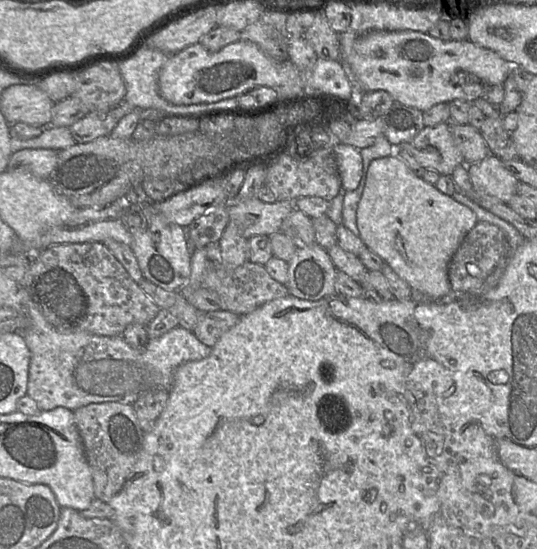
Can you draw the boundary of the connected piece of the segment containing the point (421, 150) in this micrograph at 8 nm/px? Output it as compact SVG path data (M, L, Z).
M449 122L425 126L416 136L396 149L408 151L425 169L433 169L440 175L452 175L455 167L465 164L454 143Z

